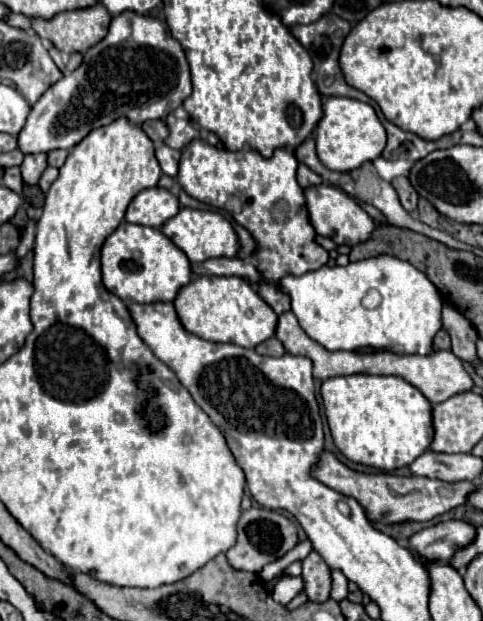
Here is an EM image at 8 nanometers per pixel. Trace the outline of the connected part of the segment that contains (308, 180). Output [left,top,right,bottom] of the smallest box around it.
[296,164,322,188]

